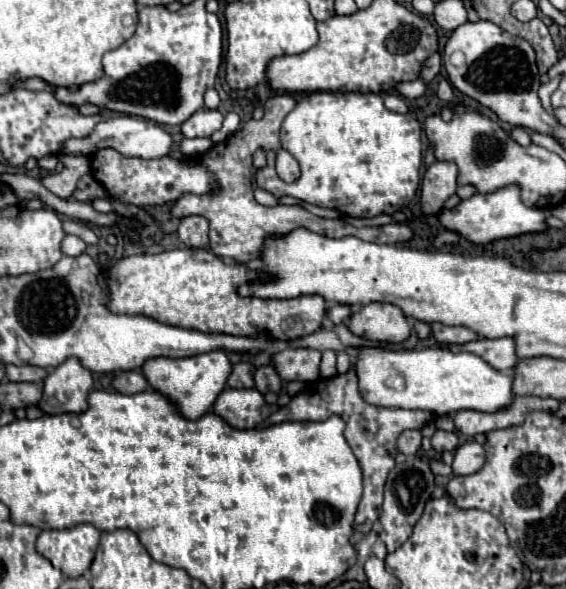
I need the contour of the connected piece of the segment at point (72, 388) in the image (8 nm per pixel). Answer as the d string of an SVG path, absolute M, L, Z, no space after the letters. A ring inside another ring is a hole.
M67 359L43 381L39 407L51 415L87 411L87 397L93 389L93 375L79 359Z

